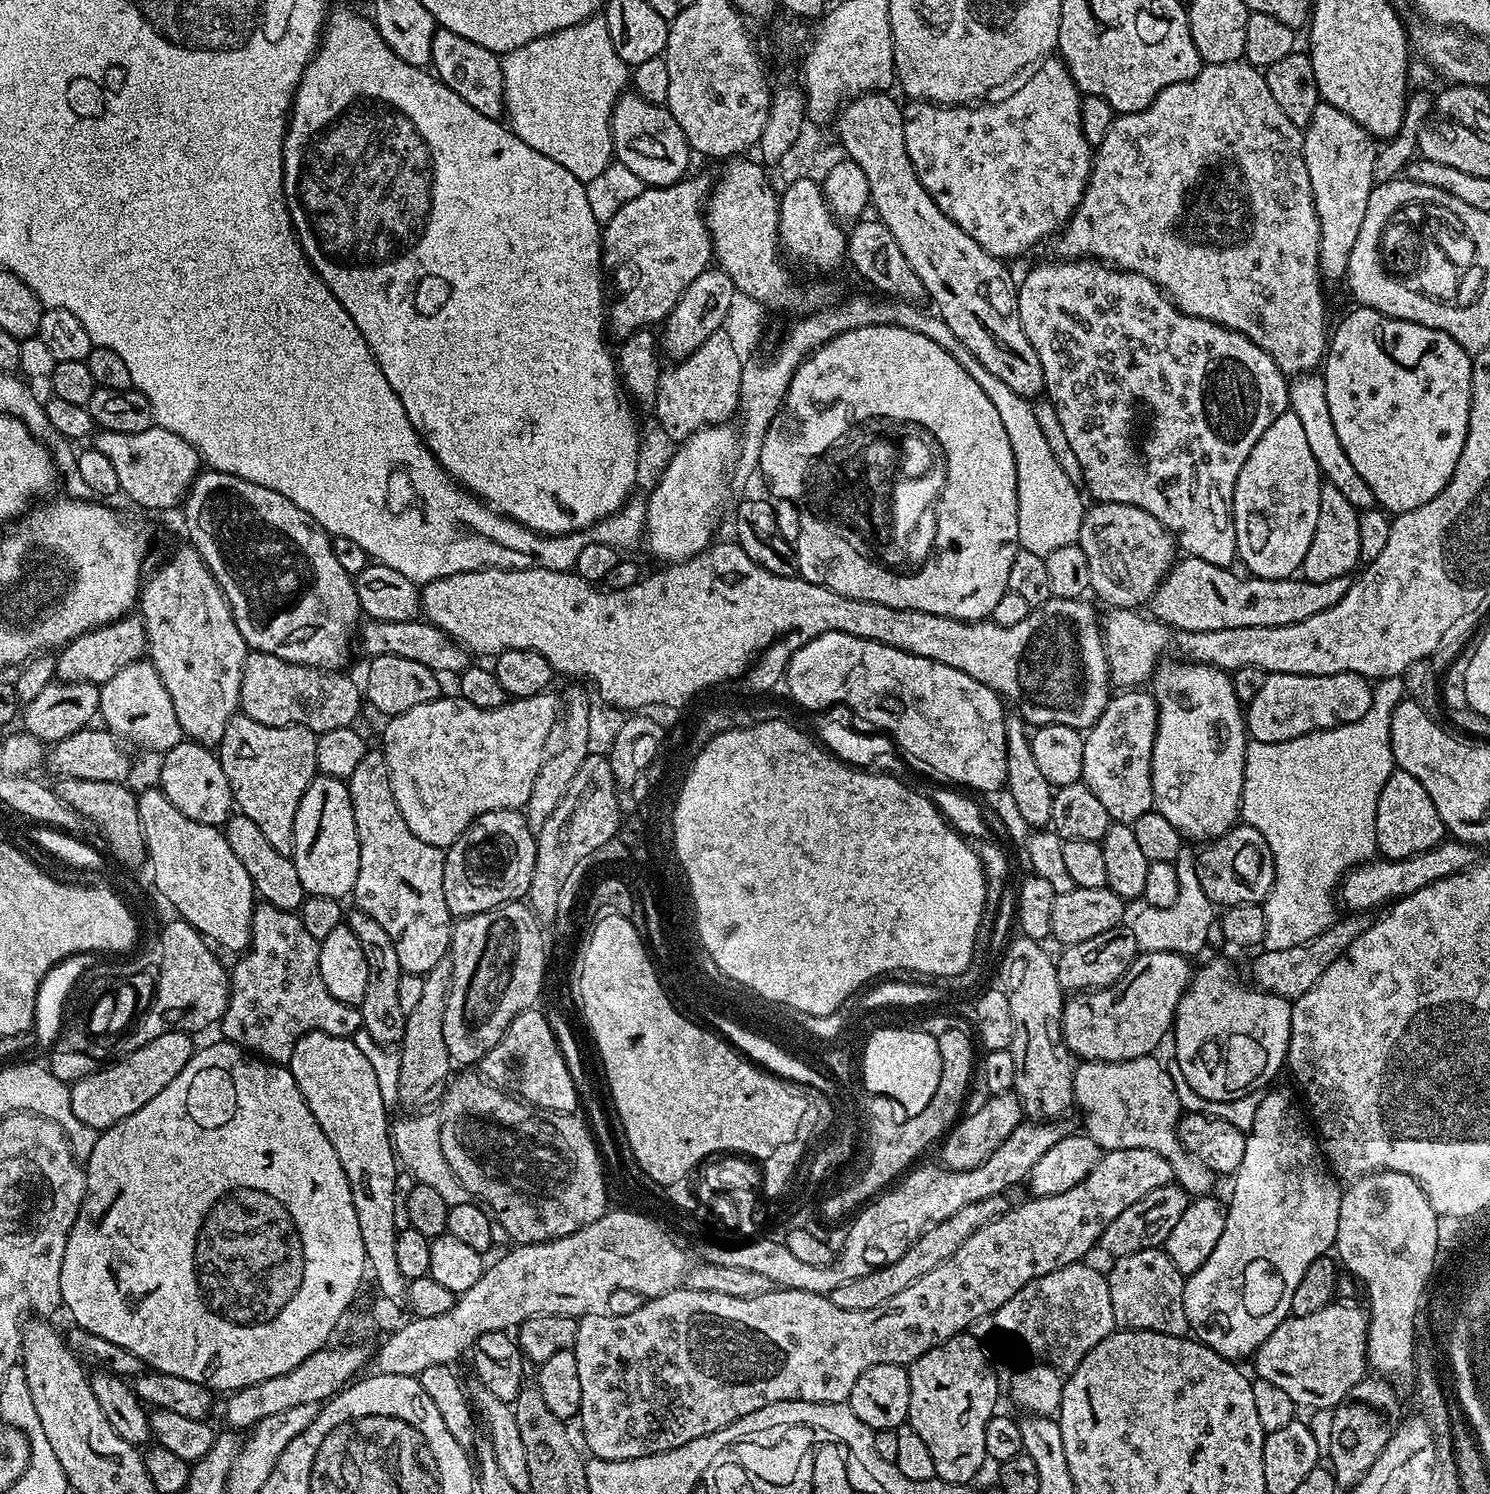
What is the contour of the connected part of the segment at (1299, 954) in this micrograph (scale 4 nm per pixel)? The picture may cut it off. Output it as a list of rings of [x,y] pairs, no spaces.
[[[1354,912],[1342,916],[1333,919],[1332,925],[1322,930],[1318,938],[1286,950],[1261,951],[1261,956],[1256,956],[1252,960],[1251,983],[1264,992],[1273,992],[1293,1002],[1302,994],[1309,992],[1318,982],[1320,975],[1342,954],[1346,954],[1350,945],[1372,925],[1373,921],[1368,912]]]

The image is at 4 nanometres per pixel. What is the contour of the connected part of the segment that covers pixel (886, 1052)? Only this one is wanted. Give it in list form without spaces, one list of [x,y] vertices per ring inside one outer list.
[[[901,1027],[894,1034],[882,1034],[872,1039],[866,1054],[866,1083],[875,1092],[888,1092],[888,1097],[900,1100],[908,1112],[926,1110],[934,1090],[938,1090],[938,1078],[942,1078],[942,1054],[938,1054],[935,1036],[920,1033],[916,1027]]]

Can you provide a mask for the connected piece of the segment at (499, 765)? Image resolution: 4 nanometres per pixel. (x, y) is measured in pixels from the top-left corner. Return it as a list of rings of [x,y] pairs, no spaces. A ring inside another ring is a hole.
[[[545,690],[536,696],[527,696],[521,700],[512,698],[496,708],[479,708],[459,698],[453,698],[453,700],[441,698],[426,702],[422,706],[414,706],[414,710],[406,710],[402,714],[391,717],[385,723],[388,725],[384,728],[382,751],[390,774],[390,786],[394,790],[394,802],[398,802],[398,810],[402,810],[402,818],[406,818],[406,826],[410,826],[410,830],[414,834],[418,834],[418,838],[422,838],[422,842],[441,850],[447,850],[482,814],[503,808],[520,810],[527,805],[530,798],[530,786],[534,782],[534,778],[538,778],[538,770],[544,764],[546,755],[544,747],[548,744],[548,735],[551,734],[552,727],[555,724],[557,727],[558,724],[558,700],[557,697],[555,700],[550,693],[551,691]]]

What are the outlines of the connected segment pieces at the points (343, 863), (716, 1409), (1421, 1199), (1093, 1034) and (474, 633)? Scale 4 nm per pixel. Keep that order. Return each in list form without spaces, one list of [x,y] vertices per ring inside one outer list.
[[[319,774],[306,786],[298,814],[294,814],[294,846],[291,860],[297,867],[299,881],[309,896],[344,898],[351,893],[358,878],[360,843],[354,826],[354,806],[345,781]]]
[[[1139,1148],[1138,1150],[1104,1152],[1098,1166],[1094,1166],[1094,1170],[1090,1174],[1086,1174],[1086,1178],[1082,1178],[1082,1182],[1078,1182],[1078,1186],[1070,1186],[1070,1190],[1066,1190],[1066,1194],[1032,1196],[1025,1204],[1018,1205],[1013,1212],[1011,1210],[1001,1212],[995,1220],[991,1220],[989,1224],[983,1224],[977,1232],[970,1234],[970,1238],[966,1238],[966,1242],[962,1242],[962,1246],[958,1250],[954,1250],[954,1254],[950,1254],[950,1258],[946,1258],[946,1262],[934,1266],[934,1270],[930,1270],[930,1274],[922,1274],[922,1278],[918,1278],[918,1282],[914,1282],[906,1290],[902,1290],[902,1294],[894,1294],[894,1298],[890,1298],[874,1310],[842,1310],[842,1306],[834,1306],[831,1296],[810,1294],[806,1290],[777,1286],[773,1287],[771,1292],[758,1294],[752,1298],[736,1298],[730,1294],[690,1290],[681,1286],[661,1296],[645,1299],[640,1302],[644,1304],[638,1305],[633,1312],[624,1312],[621,1316],[603,1316],[605,1313],[600,1310],[590,1312],[587,1316],[577,1319],[576,1344],[571,1349],[578,1362],[578,1383],[582,1386],[578,1423],[580,1423],[580,1432],[584,1435],[585,1445],[583,1444],[583,1447],[585,1449],[588,1447],[592,1451],[591,1455],[597,1460],[646,1458],[659,1452],[674,1450],[678,1446],[686,1446],[686,1442],[694,1442],[694,1438],[702,1438],[706,1434],[722,1430],[726,1426],[730,1426],[730,1422],[750,1414],[753,1410],[760,1412],[763,1408],[771,1408],[773,1405],[789,1405],[791,1402],[845,1403],[850,1398],[850,1390],[854,1390],[854,1382],[858,1382],[858,1377],[866,1374],[866,1370],[870,1370],[870,1366],[910,1365],[922,1354],[926,1354],[926,1350],[930,1350],[950,1338],[967,1333],[971,1329],[968,1328],[971,1324],[978,1323],[983,1316],[991,1317],[1003,1304],[1010,1302],[1010,1298],[1014,1298],[1014,1294],[1018,1294],[1018,1290],[1022,1290],[1022,1286],[1026,1286],[1034,1278],[1042,1278],[1042,1274],[1050,1274],[1062,1266],[1081,1263],[1087,1257],[1084,1255],[1091,1248],[1095,1249],[1099,1245],[1100,1235],[1104,1233],[1106,1226],[1110,1226],[1110,1222],[1114,1222],[1114,1218],[1118,1218],[1118,1214],[1122,1214],[1122,1210],[1127,1210],[1130,1206],[1134,1206],[1134,1202],[1146,1198],[1146,1194],[1150,1194],[1150,1190],[1158,1190],[1171,1183],[1173,1183],[1173,1178],[1170,1162],[1166,1162],[1166,1158],[1162,1158],[1162,1154],[1154,1154],[1154,1150]]]
[[[1369,1172],[1349,1184],[1342,1195],[1334,1256],[1368,1295],[1369,1365],[1377,1368],[1377,1373],[1395,1378],[1411,1366],[1412,1355],[1418,1352],[1416,1311],[1436,1268],[1442,1220],[1419,1182],[1401,1172]]]
[[[1141,951],[1136,961],[1126,970],[1126,974],[1115,980],[1111,988],[1097,988],[1069,995],[1064,1001],[1062,1014],[1063,1047],[1081,1061],[1118,1062],[1153,1055],[1157,1051],[1155,1048],[1163,1042],[1164,1035],[1167,1032],[1169,1035],[1176,1019],[1178,1002],[1194,975],[1193,965],[1188,964],[1191,964],[1189,957],[1173,952]]]
[[[719,542],[713,543],[711,546],[708,547],[707,550],[705,550],[705,552],[700,552],[697,554],[697,556],[690,557],[689,560],[681,560],[678,564],[668,564],[667,567],[665,567],[665,569],[665,572],[656,572],[653,574],[653,576],[645,575],[643,578],[641,578],[641,580],[639,580],[638,583],[636,583],[634,586],[630,586],[626,590],[618,590],[617,588],[613,588],[611,590],[603,590],[604,592],[599,592],[599,590],[596,589],[599,587],[594,586],[593,581],[583,580],[582,577],[576,575],[575,571],[559,572],[558,570],[542,570],[541,568],[480,568],[477,572],[459,572],[458,574],[450,574],[446,578],[438,578],[437,580],[431,580],[430,583],[423,585],[423,587],[420,588],[420,610],[425,621],[428,621],[429,623],[433,624],[433,626],[436,627],[438,631],[444,633],[444,635],[449,636],[451,640],[456,641],[456,643],[468,649],[469,653],[476,655],[477,652],[477,654],[480,656],[489,656],[489,658],[495,658],[497,656],[502,655],[502,653],[506,650],[534,650],[538,654],[542,654],[542,658],[546,658],[546,662],[550,662],[550,666],[552,667],[553,673],[560,675],[561,672],[561,674],[564,676],[573,676],[573,678],[576,679],[573,681],[576,682],[584,682],[580,680],[589,680],[589,682],[592,683],[594,687],[596,687],[597,694],[600,695],[606,703],[613,704],[613,706],[616,708],[634,708],[630,710],[646,710],[648,707],[650,707],[651,704],[656,703],[665,703],[669,706],[674,706],[676,708],[683,709],[685,707],[684,703],[686,703],[687,700],[694,699],[695,696],[703,690],[703,688],[712,688],[715,686],[715,684],[726,683],[727,680],[745,680],[745,682],[748,683],[750,687],[757,688],[757,690],[760,692],[768,692],[771,690],[772,687],[775,686],[776,683],[778,685],[781,683],[784,670],[788,667],[788,659],[791,658],[791,656],[802,646],[806,646],[806,642],[810,642],[814,638],[818,638],[819,636],[821,636],[822,634],[826,634],[827,632],[841,632],[842,634],[850,634],[851,636],[857,636],[858,638],[862,638],[863,640],[873,640],[874,642],[878,642],[879,644],[885,644],[886,646],[894,646],[898,650],[902,650],[903,652],[909,652],[910,654],[914,654],[915,656],[921,656],[922,658],[930,658],[931,660],[937,660],[938,662],[942,662],[946,666],[954,666],[958,670],[962,670],[966,674],[970,674],[970,678],[974,678],[978,682],[982,682],[987,686],[987,688],[993,688],[997,696],[1007,701],[1007,703],[1011,705],[1011,707],[1013,704],[1013,706],[1017,708],[1013,709],[1015,709],[1015,711],[1018,713],[1020,719],[1023,720],[1024,723],[1029,726],[1039,726],[1041,724],[1061,724],[1062,726],[1070,726],[1071,728],[1087,730],[1094,726],[1094,722],[1098,722],[1098,718],[1102,718],[1102,710],[1106,710],[1106,706],[1108,705],[1110,699],[1110,691],[1108,692],[1108,688],[1110,689],[1110,669],[1106,663],[1105,657],[1103,655],[1098,654],[1097,641],[1095,644],[1095,642],[1091,640],[1091,636],[1094,635],[1095,632],[1097,635],[1098,624],[1097,621],[1095,624],[1095,622],[1091,620],[1092,612],[1090,609],[1084,608],[1085,601],[1083,599],[1071,600],[1070,598],[1053,598],[1047,600],[1042,606],[1038,606],[1037,608],[1031,609],[1031,611],[1029,611],[1028,616],[1026,618],[1022,618],[1022,622],[1018,622],[1014,626],[998,626],[997,624],[993,624],[991,619],[974,621],[955,620],[954,618],[950,618],[949,616],[935,616],[934,614],[926,614],[925,612],[919,612],[918,610],[910,610],[909,608],[895,608],[894,606],[882,606],[878,602],[862,602],[858,598],[846,598],[842,594],[838,594],[837,592],[835,592],[834,590],[830,590],[826,586],[822,586],[821,584],[815,584],[814,582],[806,582],[805,580],[801,580],[799,575],[779,576],[778,574],[774,574],[770,570],[766,570],[762,566],[758,566],[746,554],[746,550],[742,550],[740,548],[740,545],[735,542],[729,542],[729,544],[719,544]]]

